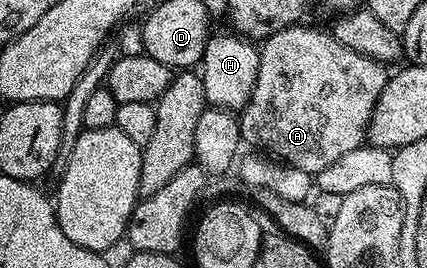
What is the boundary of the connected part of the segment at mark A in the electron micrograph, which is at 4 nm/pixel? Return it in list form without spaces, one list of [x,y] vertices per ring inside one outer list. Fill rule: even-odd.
[[[296,24],[294,26],[287,26],[285,29],[279,30],[277,33],[264,38],[261,42],[259,46],[257,84],[253,88],[251,99],[248,100],[247,105],[243,107],[241,113],[238,115],[239,133],[242,141],[246,143],[246,145],[248,142],[249,145],[256,146],[256,148],[259,149],[256,151],[266,152],[272,159],[278,160],[293,168],[301,168],[301,172],[315,176],[347,152],[351,152],[359,146],[364,145],[365,139],[369,134],[371,118],[375,114],[375,105],[388,80],[389,70],[384,63],[373,60],[369,56],[361,56],[361,52],[353,52],[353,48],[345,48],[345,44],[338,42],[326,29],[318,30],[315,26],[303,25],[304,24]]]

